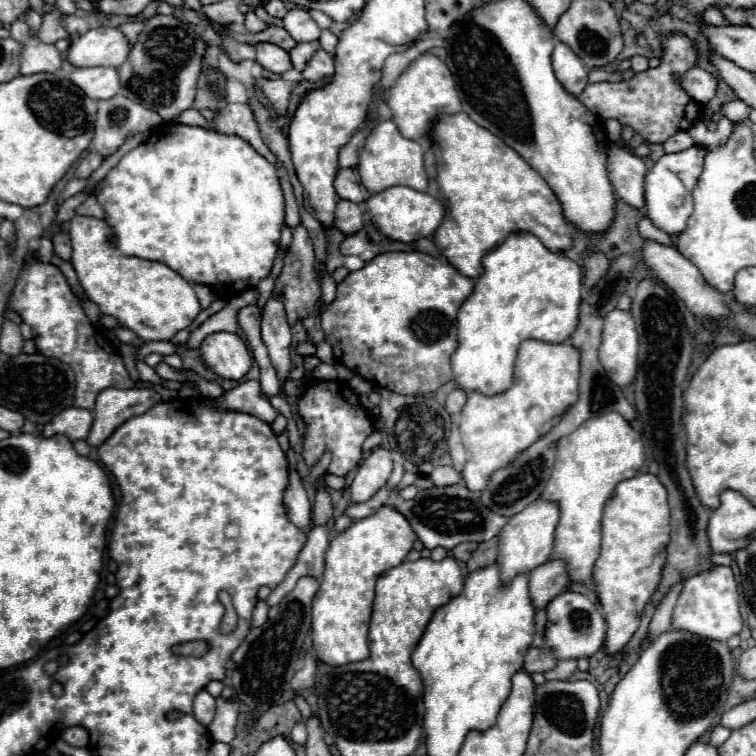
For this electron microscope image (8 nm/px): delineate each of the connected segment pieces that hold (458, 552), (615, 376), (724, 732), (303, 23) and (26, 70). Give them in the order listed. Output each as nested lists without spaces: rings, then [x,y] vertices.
[[[471,541],[471,543],[459,543],[455,549],[451,549],[451,553],[453,553],[455,559],[459,559],[459,561],[467,561],[475,549],[477,549],[477,543]]]
[[[613,309],[605,317],[599,361],[603,361],[607,375],[621,389],[635,381],[637,351],[639,351],[639,339],[631,313]]]
[[[721,725],[713,727],[713,731],[711,731],[711,745],[715,745],[715,747],[723,745],[723,741],[725,741],[729,735],[731,735],[731,731],[729,731],[727,727],[721,727]]]
[[[291,9],[285,17],[283,17],[283,27],[287,29],[287,33],[297,41],[297,43],[303,43],[303,41],[317,41],[319,35],[321,35],[321,29],[319,25],[311,19],[309,11],[307,9]]]
[[[27,37],[23,43],[23,57],[21,57],[21,75],[33,73],[55,73],[63,63],[61,53],[55,45],[41,43],[37,37]]]

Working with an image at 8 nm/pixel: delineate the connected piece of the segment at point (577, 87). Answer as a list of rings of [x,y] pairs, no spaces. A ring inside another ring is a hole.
[[[557,43],[553,51],[553,71],[561,85],[571,93],[579,95],[587,85],[587,69],[583,61],[567,47],[565,43]]]

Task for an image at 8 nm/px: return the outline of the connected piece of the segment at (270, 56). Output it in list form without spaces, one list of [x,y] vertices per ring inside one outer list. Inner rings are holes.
[[[255,45],[255,51],[257,51],[257,59],[255,61],[259,65],[263,65],[271,73],[283,75],[285,71],[293,69],[289,53],[285,49],[279,49],[277,45]]]

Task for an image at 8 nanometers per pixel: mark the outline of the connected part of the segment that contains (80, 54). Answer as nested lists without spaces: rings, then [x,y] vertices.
[[[95,27],[77,37],[67,53],[67,61],[75,67],[111,65],[119,67],[131,51],[131,45],[119,27]]]

